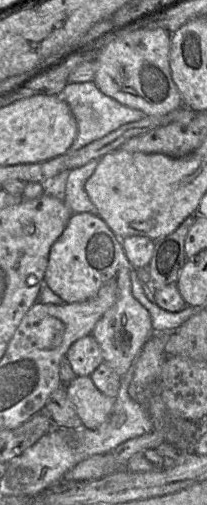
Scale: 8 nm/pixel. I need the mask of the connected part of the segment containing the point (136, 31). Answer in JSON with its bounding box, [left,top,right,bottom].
[85,17,183,116]

